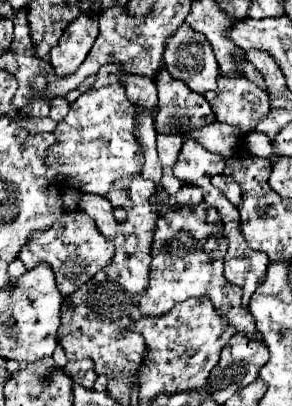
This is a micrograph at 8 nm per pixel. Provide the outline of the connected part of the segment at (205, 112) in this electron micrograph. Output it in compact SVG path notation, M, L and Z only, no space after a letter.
M164 68L162 72L158 72L156 88L158 93L156 124L164 128L182 126L184 130L190 130L190 128L200 128L216 122L214 112L206 102L206 98L202 94L190 92L186 84L180 84L180 80L174 80L170 72L166 72Z

